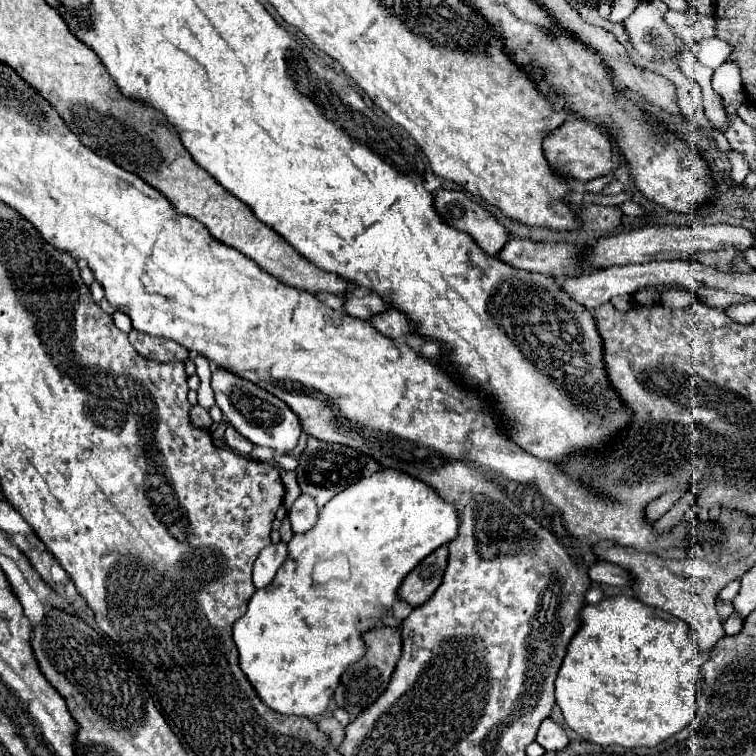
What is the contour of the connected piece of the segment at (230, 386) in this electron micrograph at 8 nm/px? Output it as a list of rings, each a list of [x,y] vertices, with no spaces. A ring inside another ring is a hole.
[[[216,367],[212,371],[212,389],[214,389],[214,397],[216,397],[216,405],[222,409],[226,421],[242,435],[246,437],[252,445],[264,445],[270,447],[278,453],[290,453],[300,435],[302,435],[302,427],[300,427],[300,419],[298,415],[284,403],[280,401],[276,395],[268,393],[266,389],[238,377],[236,373]]]

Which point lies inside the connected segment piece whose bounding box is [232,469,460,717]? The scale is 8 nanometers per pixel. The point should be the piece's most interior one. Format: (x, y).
(338, 580)

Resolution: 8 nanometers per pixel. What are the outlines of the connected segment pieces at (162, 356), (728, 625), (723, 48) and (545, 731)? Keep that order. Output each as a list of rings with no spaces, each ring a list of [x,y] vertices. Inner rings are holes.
[[[130,331],[130,343],[134,345],[134,349],[148,357],[148,359],[156,359],[160,363],[168,363],[168,361],[186,361],[190,357],[190,351],[182,345],[178,345],[172,339],[166,337],[152,337],[148,333],[142,331]]]
[[[732,613],[728,617],[728,621],[724,623],[724,631],[726,631],[726,635],[738,635],[740,629],[742,629],[742,619],[736,613]]]
[[[710,37],[710,39],[704,39],[704,41],[696,43],[696,53],[694,55],[702,65],[706,65],[710,69],[716,69],[726,61],[728,53],[730,53],[730,45],[726,45],[726,41],[718,39],[718,37]]]
[[[548,717],[548,719],[544,719],[542,725],[540,725],[536,741],[538,741],[546,751],[560,751],[560,749],[564,749],[564,747],[568,745],[570,739],[568,739],[568,735],[564,733],[564,729]]]

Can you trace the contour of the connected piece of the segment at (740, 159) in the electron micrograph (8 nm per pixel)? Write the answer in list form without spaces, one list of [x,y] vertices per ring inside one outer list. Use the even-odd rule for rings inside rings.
[[[730,151],[728,159],[730,159],[730,163],[732,163],[732,181],[734,181],[736,185],[740,185],[740,183],[744,181],[744,177],[748,175],[750,165],[748,165],[748,161],[744,159],[744,155],[740,155],[738,151]]]

